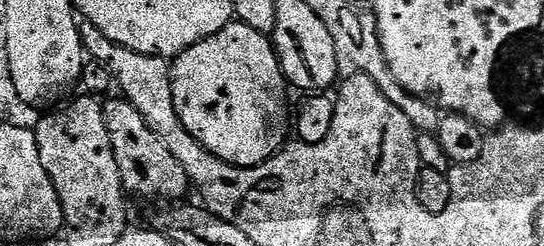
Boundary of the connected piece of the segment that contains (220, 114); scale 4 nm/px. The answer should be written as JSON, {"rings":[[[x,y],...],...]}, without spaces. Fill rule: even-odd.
{"rings":[[[234,20],[218,34],[212,34],[207,40],[196,42],[178,54],[171,68],[176,99],[183,111],[184,128],[210,153],[230,166],[263,166],[285,146],[290,137],[288,134],[291,134],[289,102],[285,99],[285,74],[269,41],[266,35],[247,23]]]}

